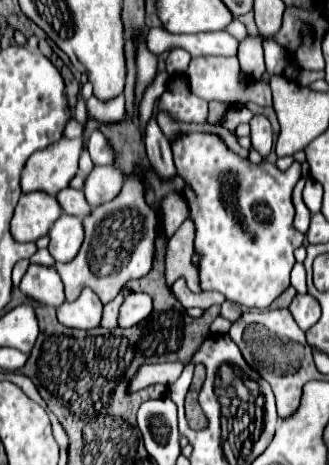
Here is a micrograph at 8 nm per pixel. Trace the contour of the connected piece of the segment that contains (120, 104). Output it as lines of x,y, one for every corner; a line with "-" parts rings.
120,94
110,102
98,102
98,98
92,96
86,102
86,114
88,114
88,120
96,120
96,122
108,122
108,124
122,122
126,118
124,94

